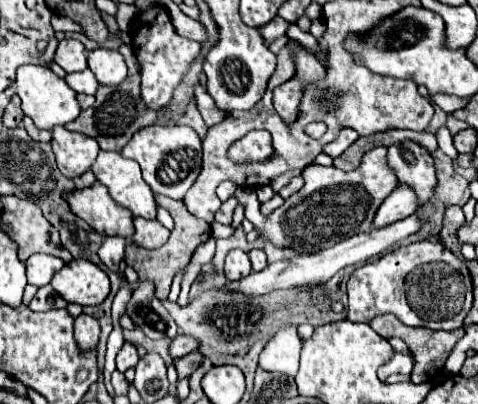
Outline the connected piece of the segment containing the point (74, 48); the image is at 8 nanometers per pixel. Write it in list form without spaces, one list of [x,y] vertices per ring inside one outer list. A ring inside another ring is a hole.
[[[65,38],[59,42],[53,58],[65,72],[81,72],[87,68],[87,50],[79,40]]]

